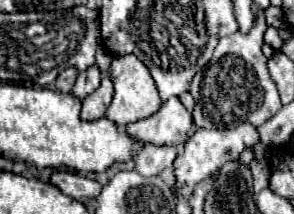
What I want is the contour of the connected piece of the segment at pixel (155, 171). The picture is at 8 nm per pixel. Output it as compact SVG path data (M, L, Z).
M146 143L134 159L136 171L146 177L159 175L173 189L175 183L173 162L176 159L176 153L178 153L176 145L158 147L158 145Z

